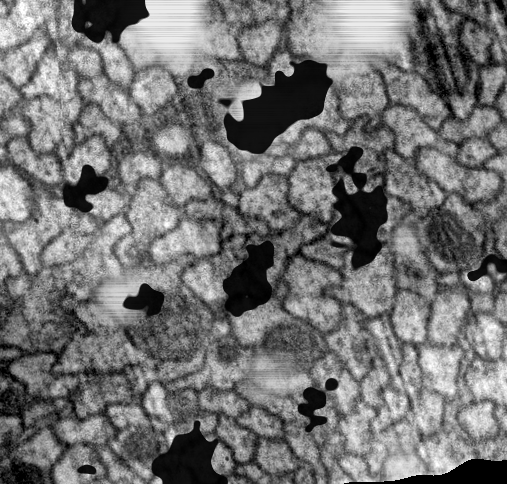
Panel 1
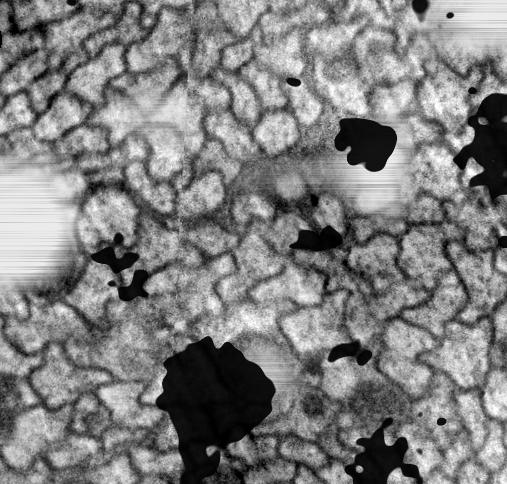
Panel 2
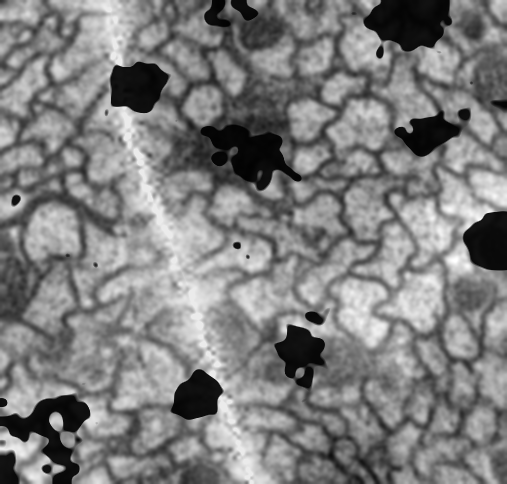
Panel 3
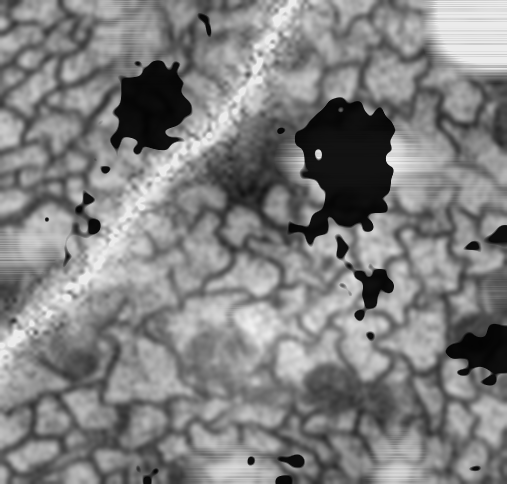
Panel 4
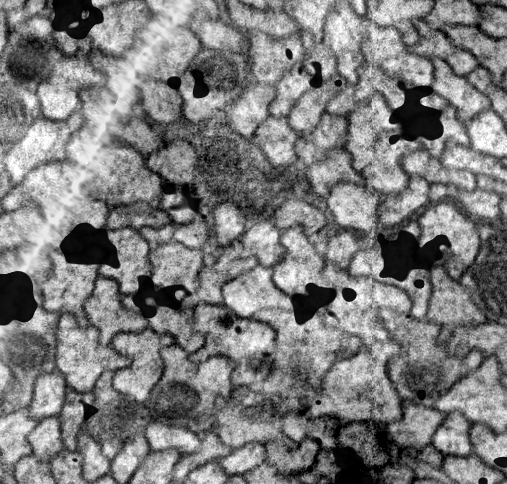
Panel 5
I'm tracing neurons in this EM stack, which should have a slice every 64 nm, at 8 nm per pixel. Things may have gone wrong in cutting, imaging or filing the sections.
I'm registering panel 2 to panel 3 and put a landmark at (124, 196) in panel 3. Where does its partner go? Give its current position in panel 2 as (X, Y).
(179, 191)

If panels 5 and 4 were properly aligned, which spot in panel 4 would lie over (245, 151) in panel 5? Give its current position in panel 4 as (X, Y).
(256, 131)

